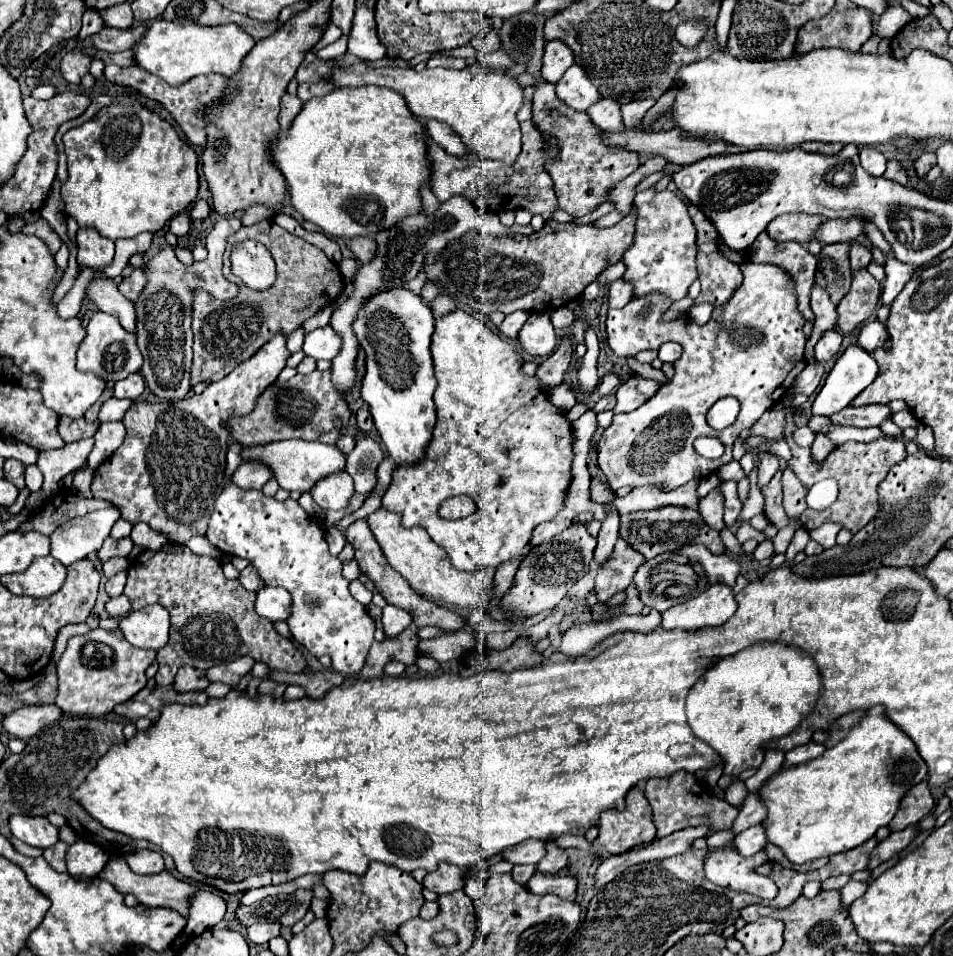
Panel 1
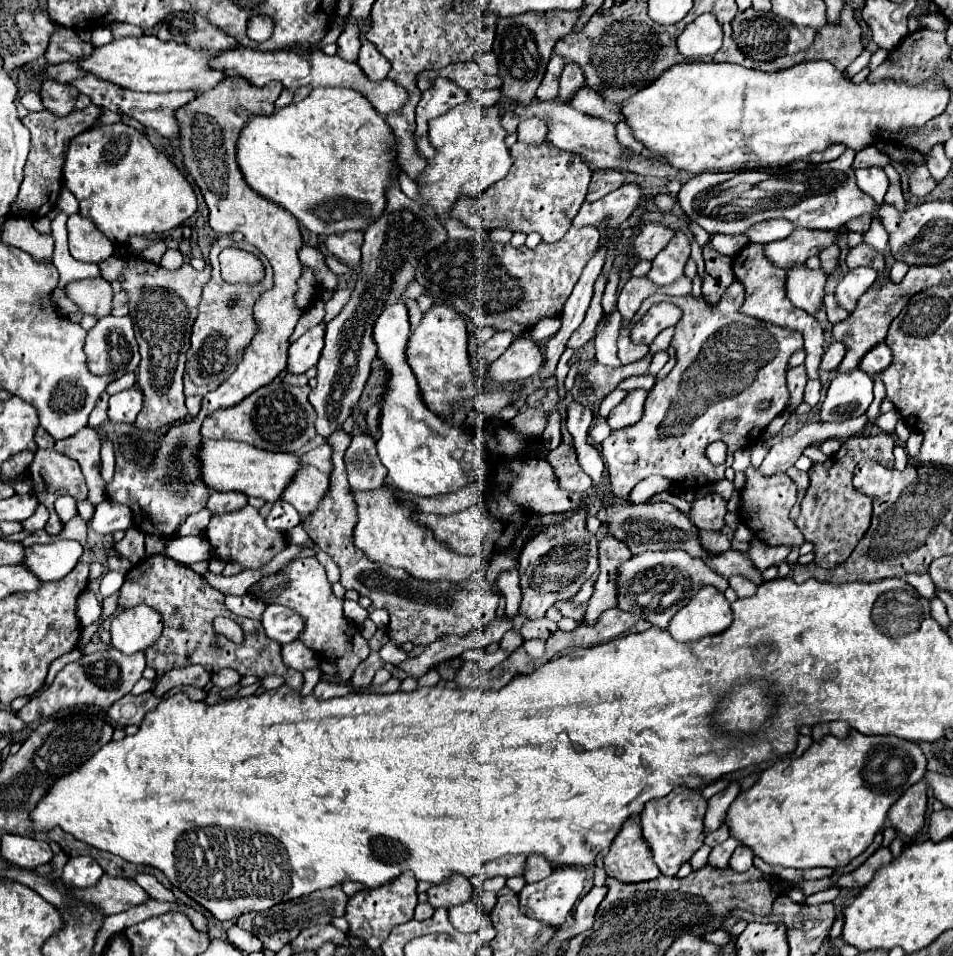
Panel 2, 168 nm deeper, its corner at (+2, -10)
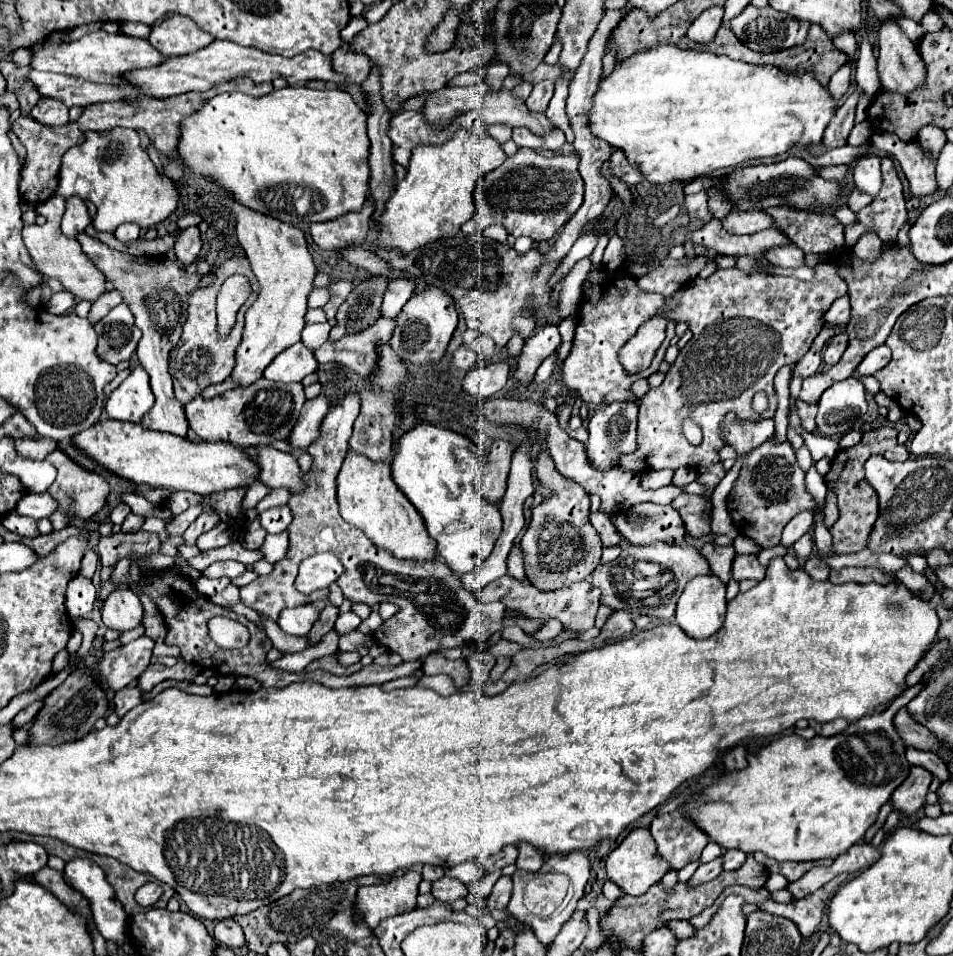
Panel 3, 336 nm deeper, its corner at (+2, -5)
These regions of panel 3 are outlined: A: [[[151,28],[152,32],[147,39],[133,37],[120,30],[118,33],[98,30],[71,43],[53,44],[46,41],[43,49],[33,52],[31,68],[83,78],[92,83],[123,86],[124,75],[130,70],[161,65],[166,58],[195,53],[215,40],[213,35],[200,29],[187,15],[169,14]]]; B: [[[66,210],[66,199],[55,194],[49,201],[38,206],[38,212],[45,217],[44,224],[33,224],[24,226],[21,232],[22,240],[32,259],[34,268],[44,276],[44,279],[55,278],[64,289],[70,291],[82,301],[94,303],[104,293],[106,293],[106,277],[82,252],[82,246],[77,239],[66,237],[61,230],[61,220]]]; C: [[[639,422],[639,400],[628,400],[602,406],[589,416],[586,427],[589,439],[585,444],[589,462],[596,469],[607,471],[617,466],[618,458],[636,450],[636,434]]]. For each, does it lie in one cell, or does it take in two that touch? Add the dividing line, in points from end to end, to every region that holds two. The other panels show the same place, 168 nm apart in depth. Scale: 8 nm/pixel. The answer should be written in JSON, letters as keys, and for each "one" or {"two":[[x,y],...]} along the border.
{"A":{"two":[[147,39],[156,49],[166,57]]},"B":"one","C":"one"}

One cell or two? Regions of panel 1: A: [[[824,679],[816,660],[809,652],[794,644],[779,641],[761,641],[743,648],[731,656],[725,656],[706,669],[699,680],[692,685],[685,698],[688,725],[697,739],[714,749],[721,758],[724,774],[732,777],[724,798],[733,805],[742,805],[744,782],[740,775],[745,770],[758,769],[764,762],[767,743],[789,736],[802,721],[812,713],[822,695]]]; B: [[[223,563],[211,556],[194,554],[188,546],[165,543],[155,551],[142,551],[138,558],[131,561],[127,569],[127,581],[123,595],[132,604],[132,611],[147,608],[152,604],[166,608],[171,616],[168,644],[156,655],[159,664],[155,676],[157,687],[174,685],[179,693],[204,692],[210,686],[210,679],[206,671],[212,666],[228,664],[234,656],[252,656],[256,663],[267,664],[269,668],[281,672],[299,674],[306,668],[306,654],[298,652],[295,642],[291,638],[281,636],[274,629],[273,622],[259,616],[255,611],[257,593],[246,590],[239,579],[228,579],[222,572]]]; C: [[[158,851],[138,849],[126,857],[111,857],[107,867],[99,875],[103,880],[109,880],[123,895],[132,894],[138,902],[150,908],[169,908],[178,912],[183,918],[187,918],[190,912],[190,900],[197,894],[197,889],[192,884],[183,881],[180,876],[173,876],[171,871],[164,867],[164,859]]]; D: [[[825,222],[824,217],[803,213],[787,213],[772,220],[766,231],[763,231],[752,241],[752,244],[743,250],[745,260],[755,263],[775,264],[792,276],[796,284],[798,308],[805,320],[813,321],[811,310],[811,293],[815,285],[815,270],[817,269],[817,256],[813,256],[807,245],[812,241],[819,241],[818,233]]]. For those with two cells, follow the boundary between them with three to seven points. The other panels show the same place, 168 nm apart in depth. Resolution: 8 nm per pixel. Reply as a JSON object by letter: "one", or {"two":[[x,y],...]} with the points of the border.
{"A":"one","B":{"two":[[205,671],[192,666],[182,666],[175,674],[172,681],[173,684]]},"C":{"two":[[125,857],[127,865],[135,873],[152,874],[165,869]]},"D":{"two":[[767,231],[776,240],[792,240],[806,245]]}}

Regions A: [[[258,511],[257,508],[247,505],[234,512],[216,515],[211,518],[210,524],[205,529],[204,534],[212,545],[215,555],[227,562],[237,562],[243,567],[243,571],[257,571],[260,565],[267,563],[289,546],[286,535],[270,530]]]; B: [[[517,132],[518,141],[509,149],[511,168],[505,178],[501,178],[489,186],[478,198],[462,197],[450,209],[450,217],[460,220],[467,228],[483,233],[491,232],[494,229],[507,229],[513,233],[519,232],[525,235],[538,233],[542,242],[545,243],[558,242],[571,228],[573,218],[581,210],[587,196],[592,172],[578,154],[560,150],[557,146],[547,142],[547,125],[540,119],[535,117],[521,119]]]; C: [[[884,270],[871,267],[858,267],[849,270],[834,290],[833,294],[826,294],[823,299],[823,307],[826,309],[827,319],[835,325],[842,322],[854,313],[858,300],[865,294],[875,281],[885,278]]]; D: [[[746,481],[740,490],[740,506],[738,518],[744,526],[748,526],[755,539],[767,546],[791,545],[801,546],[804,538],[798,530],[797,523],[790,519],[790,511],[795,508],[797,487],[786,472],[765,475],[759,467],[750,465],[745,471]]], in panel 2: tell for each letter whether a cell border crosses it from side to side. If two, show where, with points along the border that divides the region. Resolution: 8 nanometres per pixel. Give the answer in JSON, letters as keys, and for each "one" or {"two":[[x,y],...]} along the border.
{"A":"one","B":{"two":[[546,141],[537,145],[527,144],[522,141],[517,142]]},"C":{"two":[[833,294],[834,300],[848,315]]},"D":"one"}

